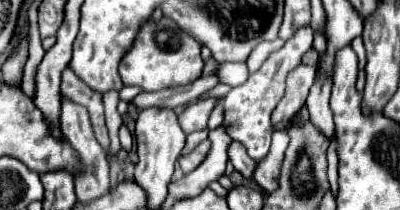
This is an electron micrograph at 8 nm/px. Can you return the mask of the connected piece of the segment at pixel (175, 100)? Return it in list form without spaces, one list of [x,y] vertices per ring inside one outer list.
[[[218,70],[206,76],[196,78],[190,84],[184,86],[176,86],[176,88],[168,88],[168,90],[160,90],[160,92],[142,92],[134,104],[138,108],[150,108],[150,106],[158,106],[158,108],[174,108],[174,106],[184,106],[192,100],[196,100],[198,96],[202,96],[204,92],[212,90],[218,84]]]

